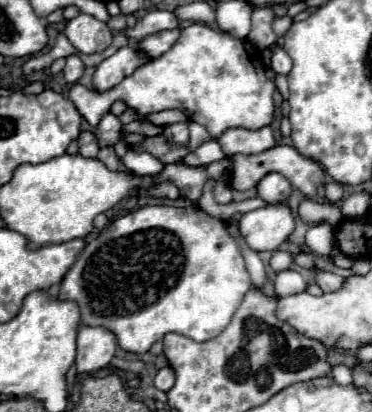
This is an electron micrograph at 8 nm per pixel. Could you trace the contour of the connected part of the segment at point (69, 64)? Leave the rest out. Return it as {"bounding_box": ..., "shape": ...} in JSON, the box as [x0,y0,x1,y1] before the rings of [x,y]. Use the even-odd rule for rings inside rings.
{"bounding_box":[64,55,84,83],"shape":[[[70,55],[66,59],[66,67],[64,67],[64,81],[66,83],[78,83],[78,79],[84,73],[84,63],[78,59],[78,55]]]}

